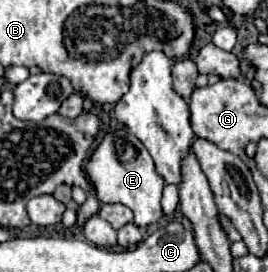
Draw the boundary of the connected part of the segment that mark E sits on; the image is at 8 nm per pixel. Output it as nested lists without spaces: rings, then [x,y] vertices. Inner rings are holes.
[[[126,129],[110,131],[104,135],[102,143],[92,153],[88,165],[86,165],[88,177],[96,189],[96,195],[102,203],[122,203],[134,213],[134,225],[140,229],[146,229],[162,219],[162,187],[164,179],[156,173],[152,157],[148,155],[148,149]]]

